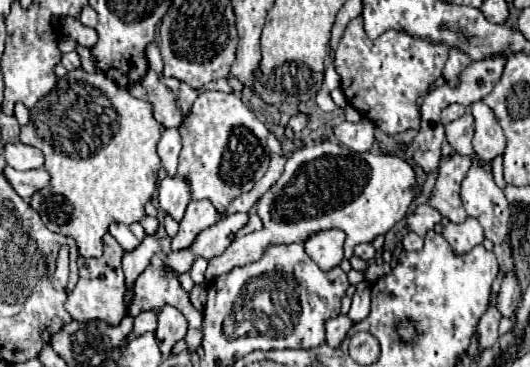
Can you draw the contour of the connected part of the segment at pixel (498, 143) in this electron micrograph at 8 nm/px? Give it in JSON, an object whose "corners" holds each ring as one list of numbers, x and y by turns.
{"corners":[[481,100,469,106,475,122,475,136,473,136,473,148,479,158,491,162,497,154,503,154,505,150,505,134,493,114,493,110,483,104]]}

